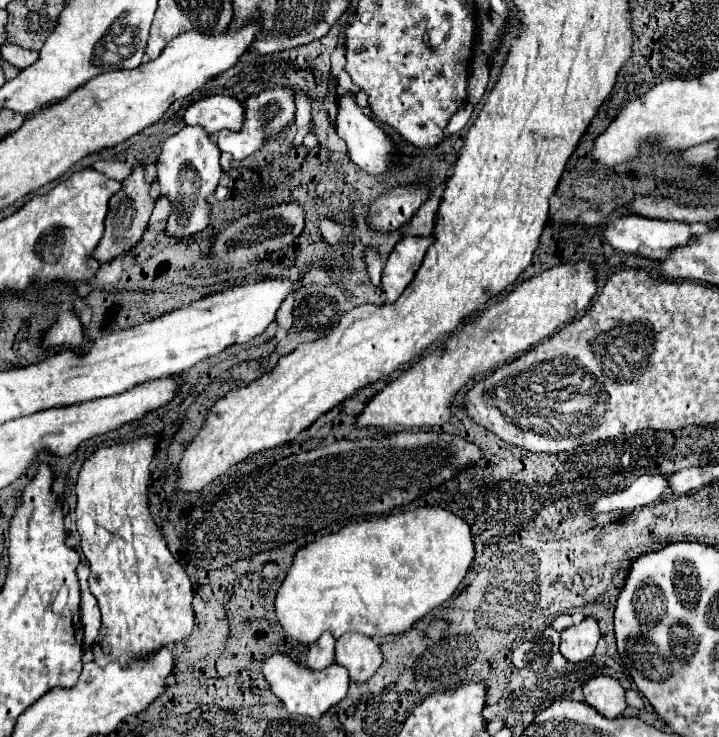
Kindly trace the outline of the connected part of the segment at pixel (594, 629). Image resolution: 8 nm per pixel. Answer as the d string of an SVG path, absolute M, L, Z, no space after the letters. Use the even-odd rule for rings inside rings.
M585 618L561 632L561 654L569 662L583 662L593 656L597 642L601 638L595 618Z

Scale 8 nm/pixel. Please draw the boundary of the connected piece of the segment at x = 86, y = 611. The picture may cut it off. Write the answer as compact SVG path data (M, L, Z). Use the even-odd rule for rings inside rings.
M87 588L81 591L80 612L81 624L85 628L85 646L91 646L101 628L101 614L95 596Z

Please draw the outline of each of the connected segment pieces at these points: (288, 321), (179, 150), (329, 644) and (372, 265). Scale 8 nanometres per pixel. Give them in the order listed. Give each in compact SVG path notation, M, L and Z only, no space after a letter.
M289 296L289 298L281 304L281 308L279 308L279 312L277 312L277 326L279 326L283 332L287 332L287 330L291 328L291 324L293 324L293 296Z
M185 126L179 134L167 138L161 144L161 152L157 156L157 178L159 196L167 198L171 204L171 214L167 218L165 234L167 238L187 238L197 232L203 232L209 226L209 202L207 198L215 192L221 176L219 166L219 148L211 142L209 134L197 126Z
M323 632L319 640L315 640L315 644L311 644L309 648L307 666L313 670L327 668L327 664L333 662L333 656L335 656L333 652L335 652L335 638L331 636L331 632Z
M367 250L367 256L365 256L365 262L367 262L367 270L369 270L369 278L371 278L371 284L377 288L379 282L381 282L381 256L375 252L375 250Z

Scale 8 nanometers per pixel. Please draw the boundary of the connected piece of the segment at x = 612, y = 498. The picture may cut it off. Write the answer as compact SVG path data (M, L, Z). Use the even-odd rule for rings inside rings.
M663 474L639 476L629 488L601 496L591 506L591 510L597 514L611 512L611 510L625 510L625 508L633 510L633 508L641 508L641 506L649 506L649 504L659 502L667 492L669 492L667 476L663 476Z

